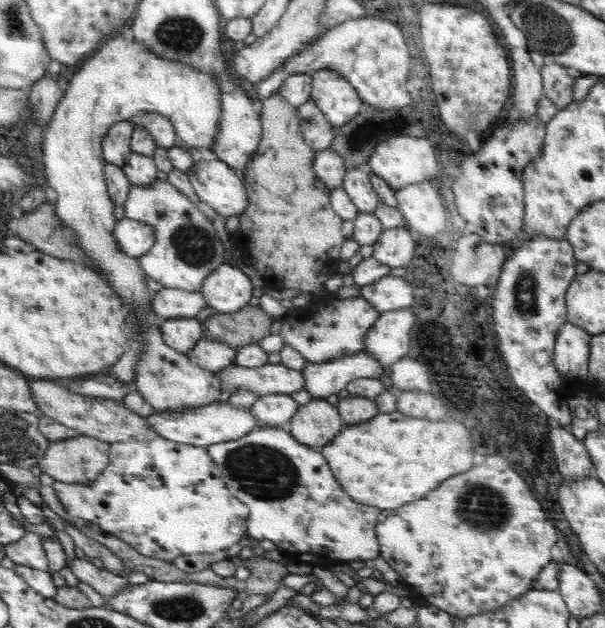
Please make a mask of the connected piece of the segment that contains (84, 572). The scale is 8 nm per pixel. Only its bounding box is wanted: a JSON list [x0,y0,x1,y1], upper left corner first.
[65,557,129,599]

